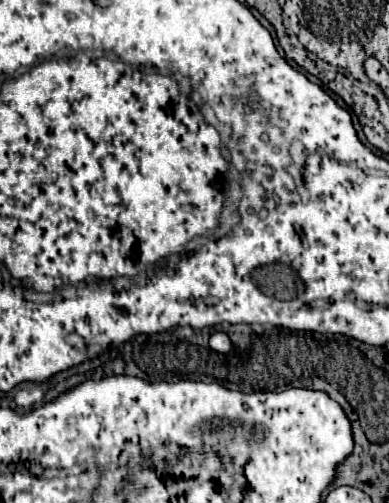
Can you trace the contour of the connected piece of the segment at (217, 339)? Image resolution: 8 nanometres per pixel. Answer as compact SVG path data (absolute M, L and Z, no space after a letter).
M216 331L210 335L210 347L218 353L230 353L230 339L226 333L222 331Z

